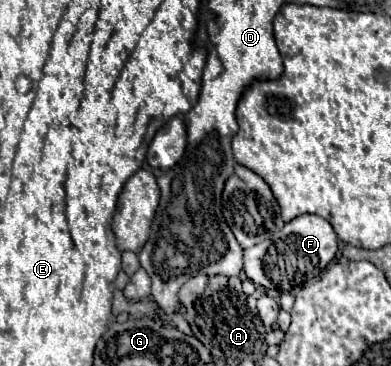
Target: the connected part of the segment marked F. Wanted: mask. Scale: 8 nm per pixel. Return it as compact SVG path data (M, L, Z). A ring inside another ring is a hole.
M300 215L286 223L280 233L274 233L268 241L244 251L244 273L250 281L266 289L278 289L280 293L292 291L292 287L314 279L334 259L336 251L338 237L332 225L318 215Z

